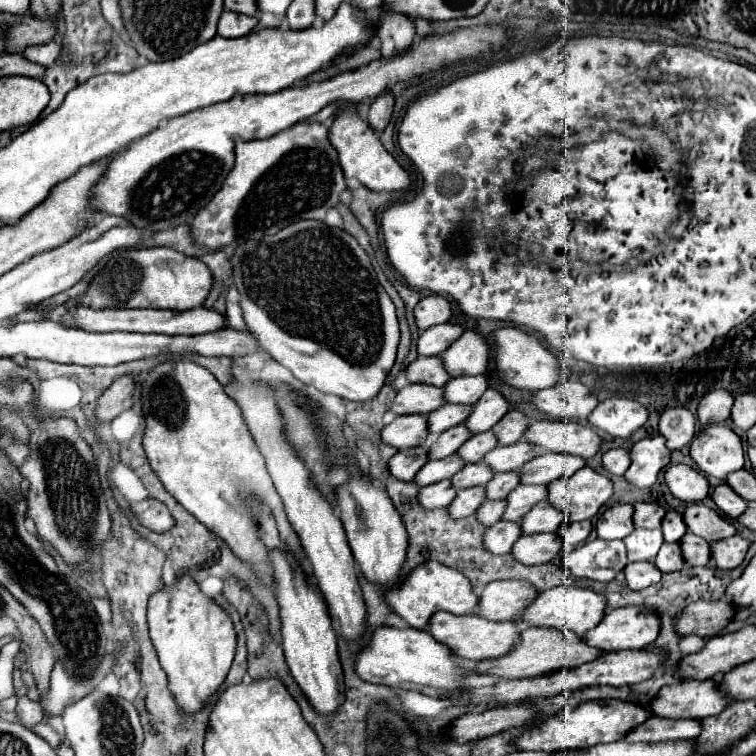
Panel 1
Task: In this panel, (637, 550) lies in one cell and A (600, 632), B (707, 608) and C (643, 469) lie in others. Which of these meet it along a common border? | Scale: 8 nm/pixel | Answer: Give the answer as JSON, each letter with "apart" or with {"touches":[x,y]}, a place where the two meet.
{"A":"apart","B":"apart","C":"apart"}

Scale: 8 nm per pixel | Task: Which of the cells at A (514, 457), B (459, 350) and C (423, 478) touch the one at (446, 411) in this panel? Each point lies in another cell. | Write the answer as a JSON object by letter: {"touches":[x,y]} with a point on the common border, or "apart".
{"A":"apart","B":"apart","C":"apart"}

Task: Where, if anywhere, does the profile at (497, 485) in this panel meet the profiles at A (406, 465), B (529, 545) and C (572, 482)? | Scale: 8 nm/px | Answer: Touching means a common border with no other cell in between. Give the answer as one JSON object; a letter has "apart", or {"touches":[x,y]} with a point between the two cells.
{"A":"apart","B":"apart","C":"apart"}

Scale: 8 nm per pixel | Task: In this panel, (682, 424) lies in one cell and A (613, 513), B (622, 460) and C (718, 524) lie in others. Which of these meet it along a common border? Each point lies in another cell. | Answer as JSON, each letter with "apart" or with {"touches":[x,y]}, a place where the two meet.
{"A":"apart","B":"apart","C":"apart"}

